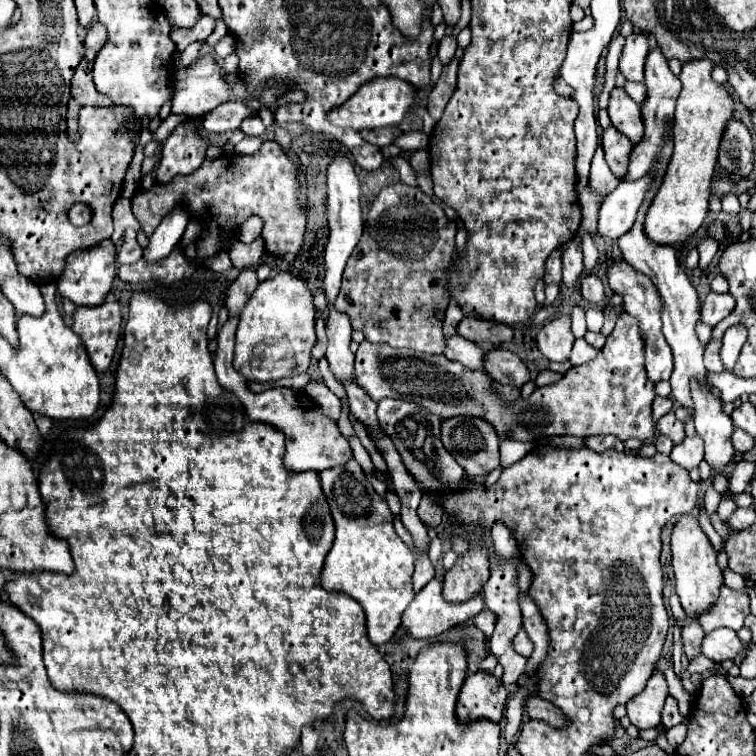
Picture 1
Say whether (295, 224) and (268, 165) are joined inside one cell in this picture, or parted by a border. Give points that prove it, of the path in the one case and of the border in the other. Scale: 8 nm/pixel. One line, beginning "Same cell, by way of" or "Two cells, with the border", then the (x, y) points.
Same cell, by way of (288, 195)

